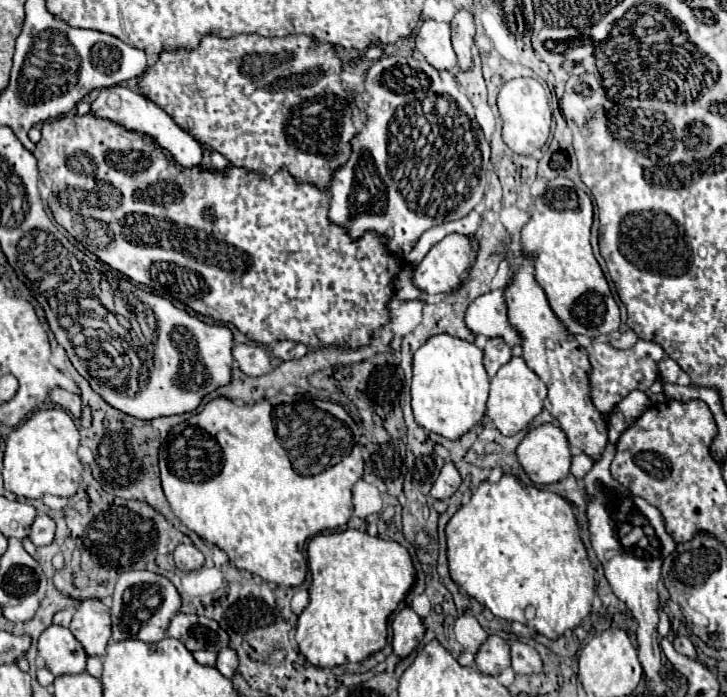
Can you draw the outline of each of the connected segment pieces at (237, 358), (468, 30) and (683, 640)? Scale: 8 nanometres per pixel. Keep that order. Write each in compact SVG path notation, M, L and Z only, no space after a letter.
M233 345L233 361L249 377L259 377L273 369L273 359L261 345Z
M461 9L455 19L451 21L451 41L453 41L453 49L457 53L457 61L459 67L463 71L471 71L473 69L473 35L475 35L475 23L469 11Z
M675 637L675 639L673 639L673 647L675 647L675 651L681 653L681 655L695 657L695 647L693 647L693 643L689 641L689 637Z

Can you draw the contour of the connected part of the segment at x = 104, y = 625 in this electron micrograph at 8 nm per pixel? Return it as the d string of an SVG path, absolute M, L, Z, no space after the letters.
M99 599L81 601L69 629L81 641L87 655L105 655L105 647L111 637L109 607Z

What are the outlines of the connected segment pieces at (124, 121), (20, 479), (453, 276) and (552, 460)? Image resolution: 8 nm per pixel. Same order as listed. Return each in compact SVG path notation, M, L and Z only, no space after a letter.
M107 87L107 89L101 89L99 97L91 103L91 113L97 115L97 117L105 117L105 119L111 119L119 125L123 125L125 129L131 129L131 131L139 131L139 133L147 133L151 137L157 139L157 143L167 149L173 159L183 165L183 167L191 167L191 165L201 165L201 147L199 143L187 133L183 131L161 107L157 107L151 99L147 99L145 95L141 95L139 91L131 91L127 87Z
M61 407L33 413L7 437L3 459L5 489L15 493L17 497L27 499L39 499L43 493L61 497L75 495L83 473L83 465L77 457L77 447L79 447L79 431L75 427L71 413L67 413Z
M451 233L445 239L441 239L415 267L413 283L427 295L451 293L453 289L465 283L465 273L471 269L471 259L471 237Z
M547 423L531 429L517 447L517 457L537 485L559 483L569 475L571 449L563 429L557 425Z

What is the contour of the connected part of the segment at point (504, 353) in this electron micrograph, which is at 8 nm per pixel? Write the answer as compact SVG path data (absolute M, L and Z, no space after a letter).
M501 337L489 339L485 347L485 359L483 359L489 377L493 377L499 371L499 367L505 365L509 359L511 359L511 347Z

